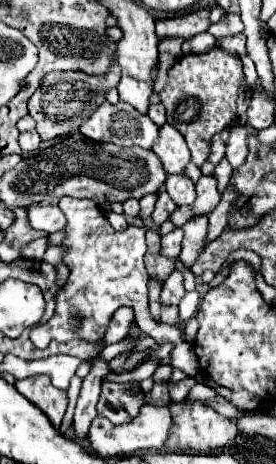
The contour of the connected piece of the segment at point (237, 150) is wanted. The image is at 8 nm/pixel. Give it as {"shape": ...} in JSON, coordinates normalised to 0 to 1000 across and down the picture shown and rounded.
{"shape":[[[844,272],[830,302],[822,302],[822,332],[815,341],[830,345],[830,353],[873,358],[888,349],[895,336],[895,319],[888,319],[888,289],[895,289],[895,272]]]}

